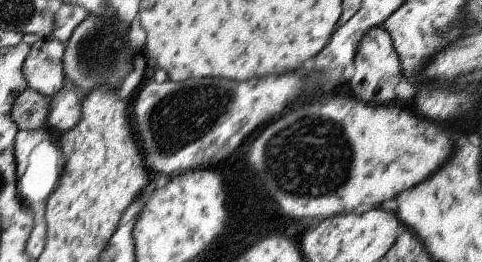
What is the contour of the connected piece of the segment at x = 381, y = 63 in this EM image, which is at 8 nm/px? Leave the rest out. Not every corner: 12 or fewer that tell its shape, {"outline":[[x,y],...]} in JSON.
{"outline":[[383,25],[360,39],[353,96],[386,104],[404,74]]}

